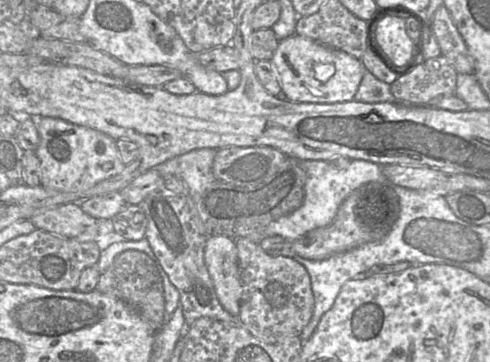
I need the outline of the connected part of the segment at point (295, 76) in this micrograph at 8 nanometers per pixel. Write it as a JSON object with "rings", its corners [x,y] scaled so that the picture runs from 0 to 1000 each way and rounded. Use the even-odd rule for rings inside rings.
{"rings":[[[604,91],[569,113],[553,174],[569,213],[576,257],[602,285],[718,279],[749,193],[735,163]]]}

